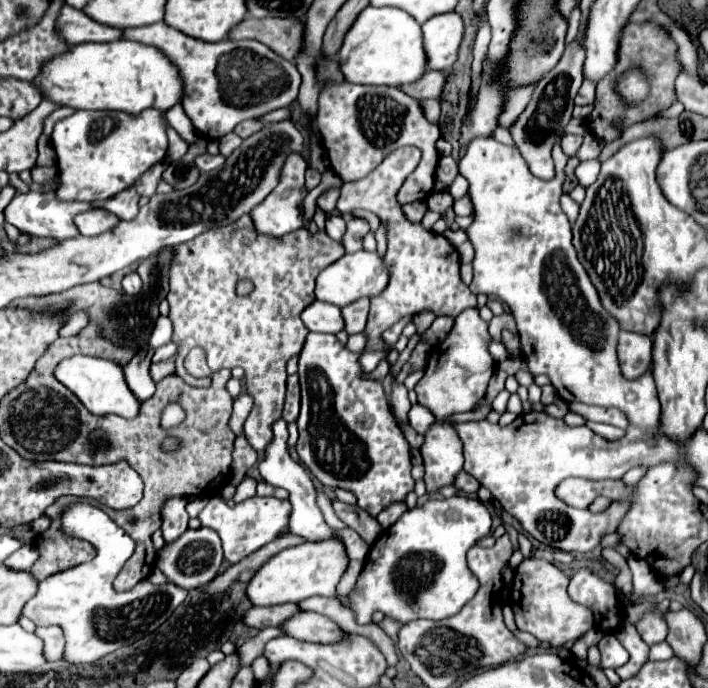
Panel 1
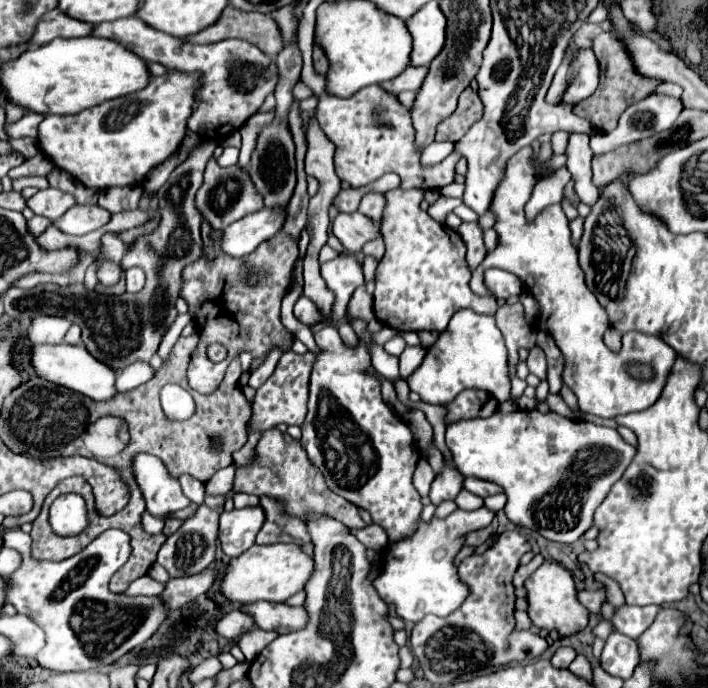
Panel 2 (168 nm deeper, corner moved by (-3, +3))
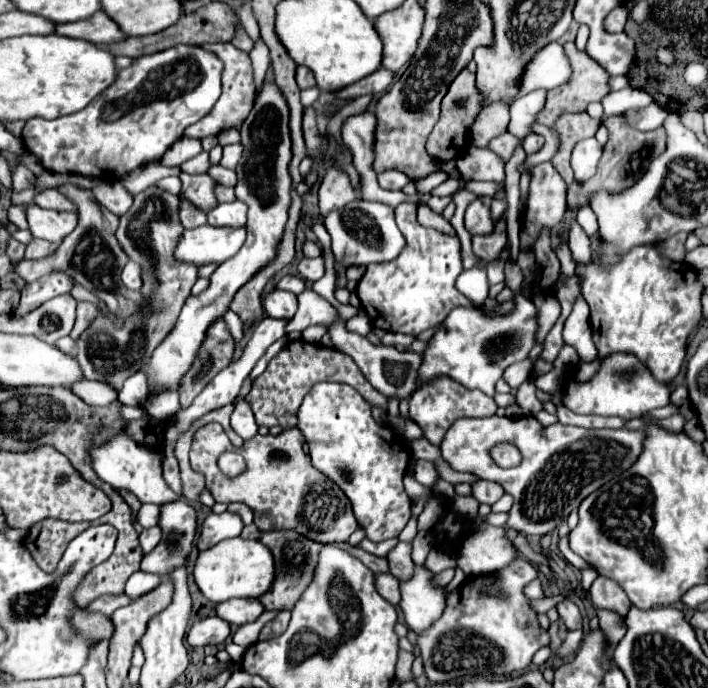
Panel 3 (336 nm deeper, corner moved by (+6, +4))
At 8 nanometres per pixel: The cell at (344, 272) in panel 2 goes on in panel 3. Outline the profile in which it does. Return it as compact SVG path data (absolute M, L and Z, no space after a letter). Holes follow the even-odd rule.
M316 257L316 259L302 259L300 265L298 265L298 273L302 279L306 281L318 281L324 277L324 259L322 257Z

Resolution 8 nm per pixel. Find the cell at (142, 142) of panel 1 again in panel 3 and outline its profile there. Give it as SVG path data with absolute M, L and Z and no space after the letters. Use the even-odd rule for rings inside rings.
M178 45L160 53L142 55L132 67L120 69L116 81L96 99L92 99L82 111L58 117L54 121L38 117L26 121L22 129L22 141L26 149L40 159L42 167L52 173L86 175L100 181L122 179L150 161L160 161L164 151L182 137L184 129L202 119L214 107L220 97L220 73L222 63L218 57L202 47Z

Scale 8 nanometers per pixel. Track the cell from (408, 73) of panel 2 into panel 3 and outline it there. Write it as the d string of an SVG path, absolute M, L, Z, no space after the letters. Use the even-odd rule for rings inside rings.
M378 69L372 75L368 75L366 79L360 79L358 83L354 83L354 85L338 91L338 97L340 99L348 99L348 97L360 97L360 95L366 95L366 93L380 95L380 93L384 93L384 91L390 89L390 85L394 83L394 77L396 77L394 71Z

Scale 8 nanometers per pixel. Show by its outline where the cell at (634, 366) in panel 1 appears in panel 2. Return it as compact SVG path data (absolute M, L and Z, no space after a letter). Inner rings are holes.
M607 328L607 332L603 334L603 340L605 340L605 346L607 346L609 350L613 350L613 352L621 350L621 336L619 336L619 332Z

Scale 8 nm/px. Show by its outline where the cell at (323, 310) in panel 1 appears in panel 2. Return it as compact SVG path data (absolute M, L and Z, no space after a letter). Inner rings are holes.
M299 296L297 298L297 302L295 302L295 306L293 306L293 314L295 314L295 318L299 320L299 322L303 322L303 324L317 324L319 322L319 314L315 312L315 304L311 304L311 300L307 300L305 296Z

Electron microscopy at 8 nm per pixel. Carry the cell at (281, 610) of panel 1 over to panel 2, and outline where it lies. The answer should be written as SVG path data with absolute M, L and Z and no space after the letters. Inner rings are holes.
M235 610L235 612L229 612L225 614L217 626L215 626L215 632L217 636L223 636L227 640L235 640L239 636L243 636L245 632L249 632L255 624L251 624L251 618L249 616L243 616L243 612Z

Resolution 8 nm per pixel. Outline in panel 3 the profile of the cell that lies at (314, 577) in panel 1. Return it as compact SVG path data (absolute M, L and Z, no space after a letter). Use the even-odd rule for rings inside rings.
M242 537L226 539L206 551L200 551L194 567L194 579L206 599L214 603L222 603L234 597L260 597L264 595L274 583L276 567L274 555L270 549L260 541L246 541Z

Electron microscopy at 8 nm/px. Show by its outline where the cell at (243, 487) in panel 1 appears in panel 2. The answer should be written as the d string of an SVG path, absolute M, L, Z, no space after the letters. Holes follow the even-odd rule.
M233 494L233 502L235 502L235 508L245 508L245 506L257 506L259 498L251 494Z

